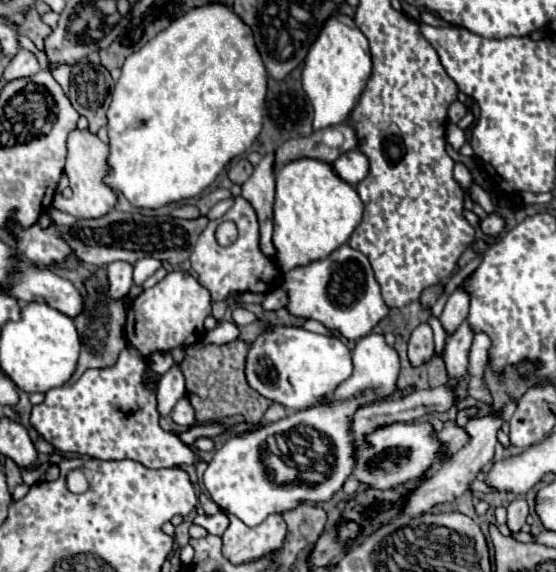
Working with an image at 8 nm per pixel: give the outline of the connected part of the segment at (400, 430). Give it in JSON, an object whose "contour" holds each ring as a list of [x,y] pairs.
{"contour":[[[430,421],[422,423],[390,423],[352,441],[354,447],[354,471],[352,479],[370,489],[398,489],[412,479],[424,479],[434,465],[448,461],[448,449],[438,439]]]}

